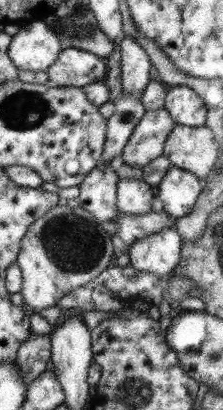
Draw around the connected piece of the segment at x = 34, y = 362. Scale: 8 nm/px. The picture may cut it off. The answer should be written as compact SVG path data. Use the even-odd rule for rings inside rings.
M32 333L30 338L21 344L16 362L26 386L46 371L46 363L51 358L50 348L49 334Z

